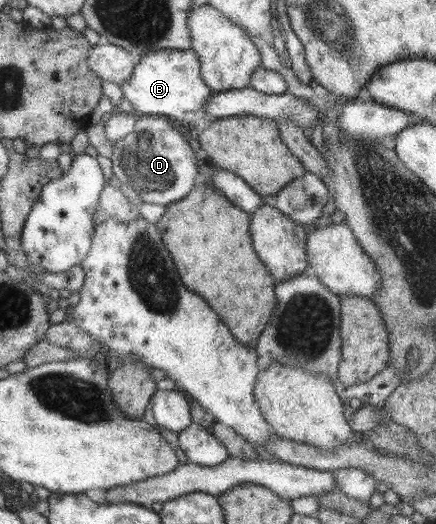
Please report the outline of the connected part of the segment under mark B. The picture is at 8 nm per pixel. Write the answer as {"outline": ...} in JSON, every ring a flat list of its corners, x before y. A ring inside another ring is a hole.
{"outline":[[192,49,186,50,148,50,144,52,142,56,136,58,134,68,132,68,132,74,128,80,124,80,120,84,122,89,122,96,132,104,133,113,136,115,155,115,158,117,164,117,172,119,184,124,184,126,196,126,196,130,201,126,204,126,208,121,206,120,205,110,203,110,203,104,206,102,206,98,210,96,212,92,202,81,200,77,200,61,194,54]]}

